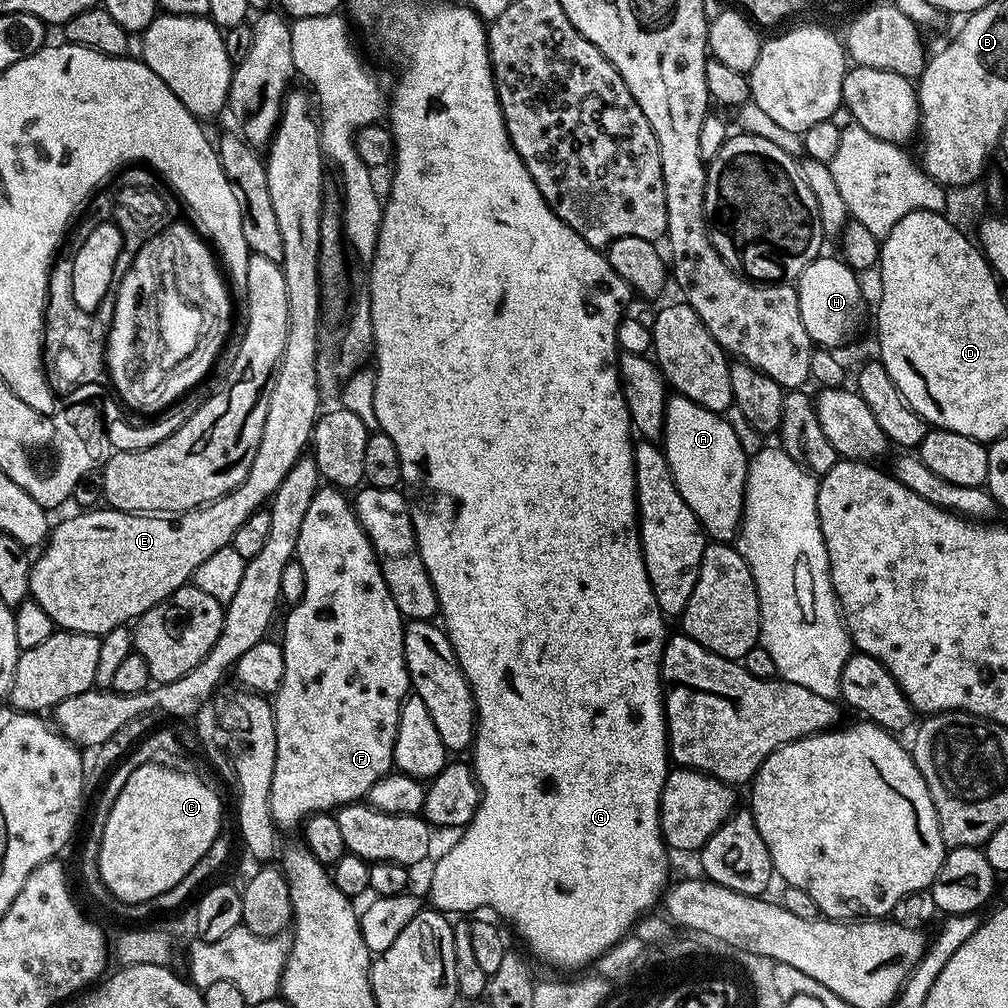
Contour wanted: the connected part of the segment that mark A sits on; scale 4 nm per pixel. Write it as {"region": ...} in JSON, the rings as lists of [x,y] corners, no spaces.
{"region":[[[679,394],[669,395],[664,415],[662,447],[678,486],[678,494],[682,494],[686,506],[694,510],[700,527],[713,541],[735,541],[740,531],[740,520],[744,516],[744,483],[748,480],[750,457],[742,450],[742,442],[738,442],[738,434],[734,434],[728,419],[721,413],[698,406],[698,402],[690,402],[690,398]]]}

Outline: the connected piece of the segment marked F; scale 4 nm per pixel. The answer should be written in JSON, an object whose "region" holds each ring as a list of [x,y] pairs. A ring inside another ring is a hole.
{"region":[[[321,486],[316,491],[316,497],[306,509],[306,518],[302,522],[302,530],[298,533],[298,546],[296,547],[295,560],[300,563],[306,574],[306,590],[296,604],[291,605],[288,617],[284,620],[284,673],[280,689],[274,694],[274,711],[276,713],[276,761],[274,762],[274,782],[270,782],[270,814],[272,823],[284,828],[299,829],[304,821],[318,812],[332,812],[343,808],[345,804],[355,804],[363,801],[368,795],[370,786],[378,782],[378,778],[388,775],[393,771],[392,755],[394,742],[398,734],[398,718],[402,710],[402,702],[410,695],[408,671],[404,661],[404,626],[405,617],[400,615],[398,606],[394,606],[394,598],[386,586],[386,578],[382,578],[380,564],[372,549],[370,538],[366,530],[356,517],[353,501],[348,500],[343,491],[335,486]]]}

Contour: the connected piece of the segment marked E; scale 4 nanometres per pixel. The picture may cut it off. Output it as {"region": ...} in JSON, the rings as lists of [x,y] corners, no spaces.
{"region":[[[292,90],[285,96],[284,104],[280,108],[280,120],[276,123],[276,132],[266,148],[271,205],[274,206],[275,221],[278,222],[279,233],[282,234],[282,258],[278,263],[282,270],[282,278],[286,278],[286,347],[282,350],[282,358],[277,363],[272,378],[270,406],[266,406],[266,426],[262,426],[262,438],[258,442],[254,462],[238,487],[202,508],[190,508],[186,512],[171,516],[117,512],[111,506],[100,506],[95,510],[81,510],[74,518],[59,521],[49,531],[47,541],[39,553],[41,556],[37,555],[33,559],[30,570],[31,599],[36,600],[38,606],[46,610],[46,614],[50,614],[57,629],[102,637],[110,630],[131,625],[139,620],[142,614],[146,614],[146,610],[158,606],[158,602],[174,594],[174,590],[185,587],[191,581],[194,570],[198,570],[198,566],[202,566],[202,562],[206,562],[210,554],[229,547],[238,526],[242,526],[242,522],[246,522],[250,514],[254,514],[271,501],[278,486],[282,486],[282,478],[290,474],[290,466],[294,466],[294,462],[298,462],[298,458],[305,455],[309,447],[314,426],[322,415],[322,397],[318,386],[318,366],[322,362],[318,246],[322,210],[326,199],[326,157],[320,148],[320,125],[314,115],[309,93],[304,92]]]}

